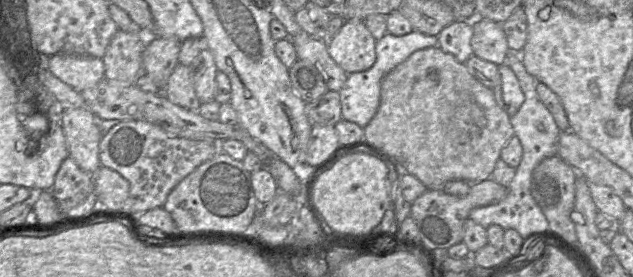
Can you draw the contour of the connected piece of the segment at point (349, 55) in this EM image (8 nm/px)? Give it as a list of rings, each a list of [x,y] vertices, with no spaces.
[[[347,20],[328,41],[327,51],[347,74],[362,72],[376,61],[376,42],[364,20]]]

